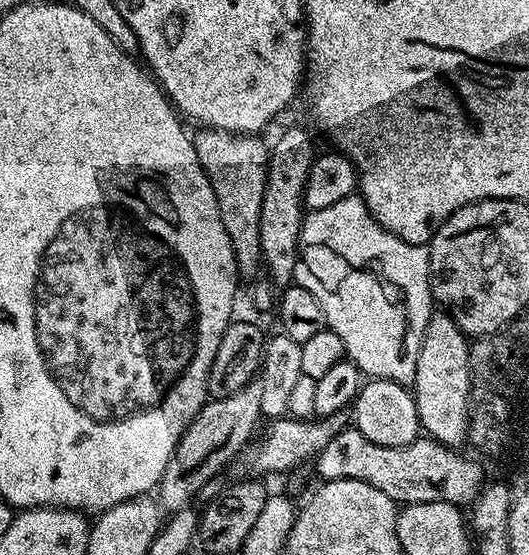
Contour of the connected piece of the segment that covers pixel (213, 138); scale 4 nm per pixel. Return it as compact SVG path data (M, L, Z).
M200 128L197 133L192 136L192 145L202 162L202 170L206 174L206 178L210 178L210 186L214 190L214 198L218 202L222 226L226 226L230 246L236 255L236 267L241 273L252 272L262 264L260 223L262 222L262 194L266 190L266 174L268 173L269 145L267 143L264 145L260 141L261 137L256 134L227 132L217 128Z

